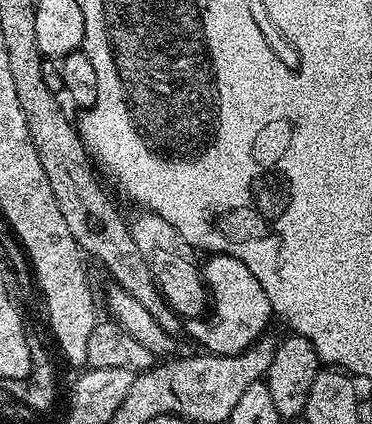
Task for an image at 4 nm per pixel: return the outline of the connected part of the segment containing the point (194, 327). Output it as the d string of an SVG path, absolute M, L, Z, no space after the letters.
M215 253L205 258L202 278L206 280L212 312L205 319L187 320L184 325L185 332L190 332L207 353L242 353L267 332L266 324L272 321L272 310L268 303L268 295L264 295L264 287L260 287L256 275L252 275L252 271L248 271L248 267L240 263L240 259L232 259L232 255L223 253Z

